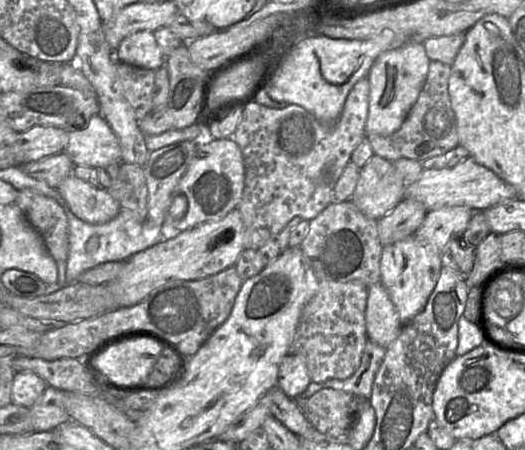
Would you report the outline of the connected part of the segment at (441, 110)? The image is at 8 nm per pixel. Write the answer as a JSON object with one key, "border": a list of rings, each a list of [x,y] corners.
{"border":[[[430,61],[428,74],[419,97],[401,127],[389,136],[366,134],[375,155],[391,162],[407,158],[421,163],[459,145],[457,121],[448,91],[450,74],[451,65]]]}

